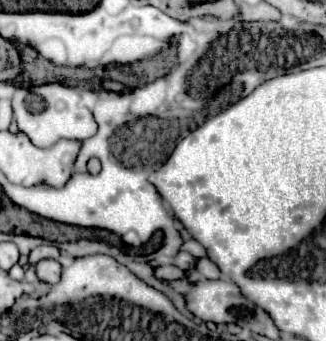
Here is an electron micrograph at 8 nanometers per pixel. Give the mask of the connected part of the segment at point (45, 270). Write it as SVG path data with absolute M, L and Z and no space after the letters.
M43 259L39 261L37 265L37 277L43 281L43 283L59 283L59 277L61 277L61 265L55 261L55 259Z

